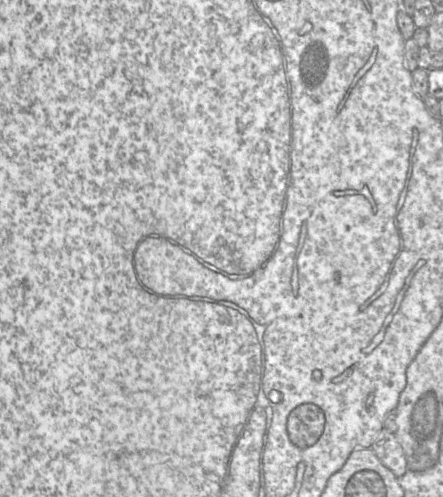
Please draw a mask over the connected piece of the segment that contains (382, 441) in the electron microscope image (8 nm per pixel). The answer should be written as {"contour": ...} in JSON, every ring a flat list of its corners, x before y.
{"contour":[[383,428,372,443,371,449,381,463,397,478,407,472,404,451,394,433]]}

